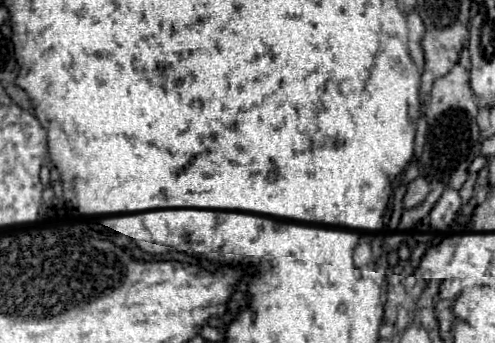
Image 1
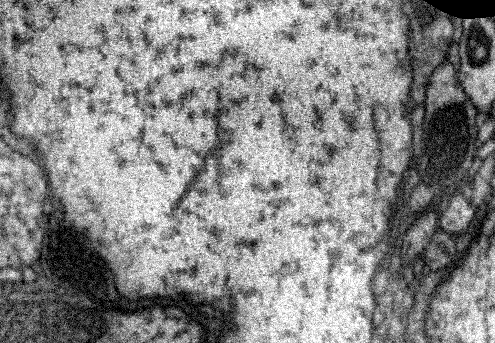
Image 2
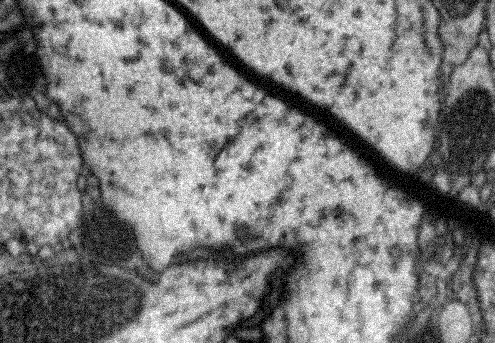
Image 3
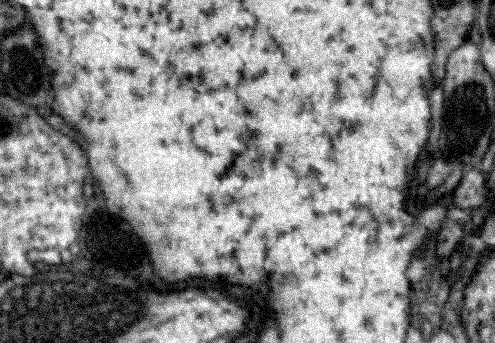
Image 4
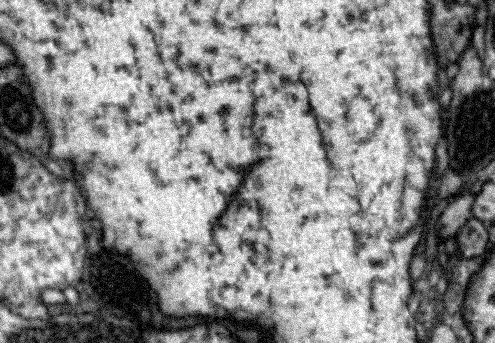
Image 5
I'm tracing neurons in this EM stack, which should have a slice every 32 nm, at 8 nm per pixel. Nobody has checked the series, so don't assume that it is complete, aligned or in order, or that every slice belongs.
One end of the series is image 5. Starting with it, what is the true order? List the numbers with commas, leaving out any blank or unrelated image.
5, 2, 4, 1, 3

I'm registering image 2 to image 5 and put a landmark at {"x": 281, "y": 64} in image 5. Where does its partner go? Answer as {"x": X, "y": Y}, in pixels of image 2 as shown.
{"x": 247, "y": 50}

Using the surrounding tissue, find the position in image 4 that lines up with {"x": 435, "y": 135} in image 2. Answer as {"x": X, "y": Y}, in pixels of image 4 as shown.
{"x": 454, "y": 113}

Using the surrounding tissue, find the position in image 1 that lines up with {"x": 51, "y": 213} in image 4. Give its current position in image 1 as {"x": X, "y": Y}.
{"x": 7, "y": 196}

